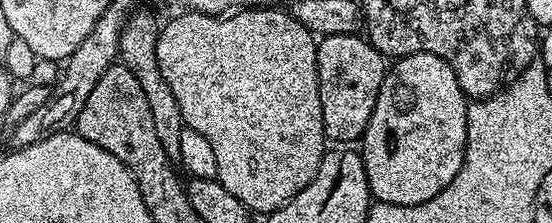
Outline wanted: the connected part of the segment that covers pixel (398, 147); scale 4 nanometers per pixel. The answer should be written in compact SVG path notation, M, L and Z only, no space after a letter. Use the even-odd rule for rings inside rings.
M412 52L399 57L387 69L370 122L362 137L364 169L368 191L382 204L421 204L434 198L460 173L464 164L464 146L468 142L469 97L460 89L456 72L443 56Z

